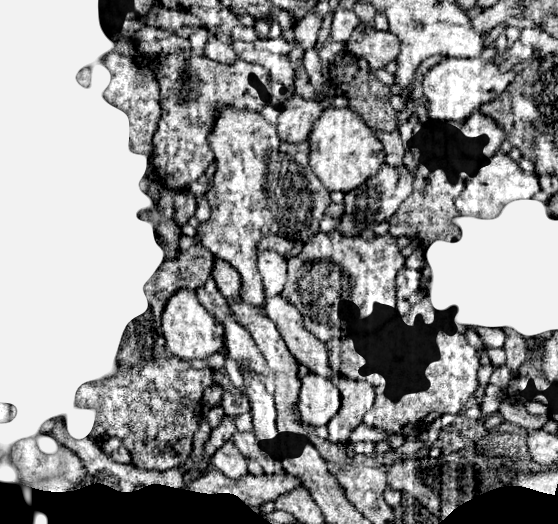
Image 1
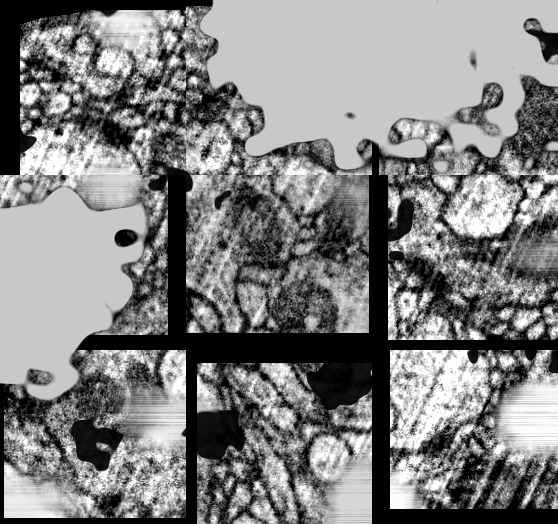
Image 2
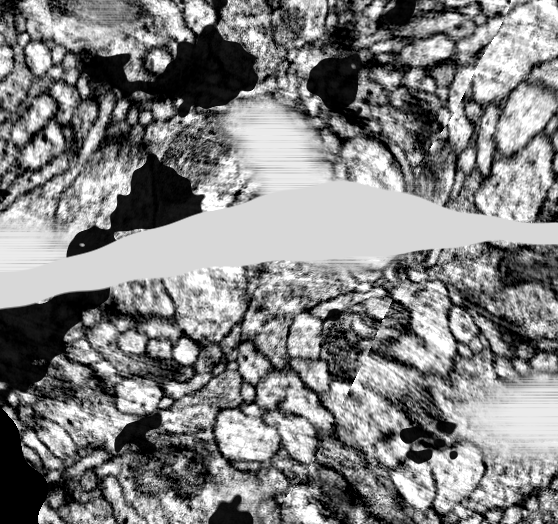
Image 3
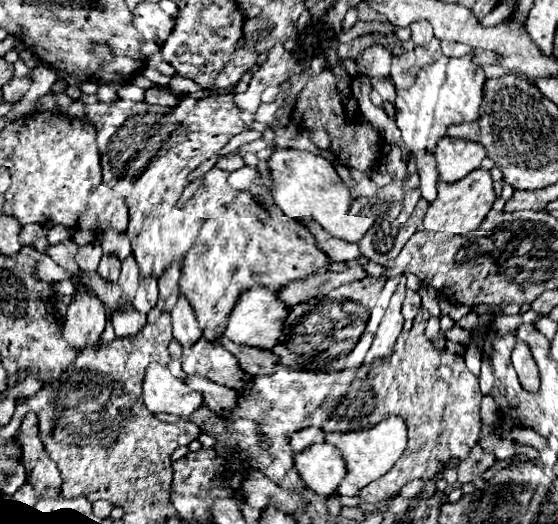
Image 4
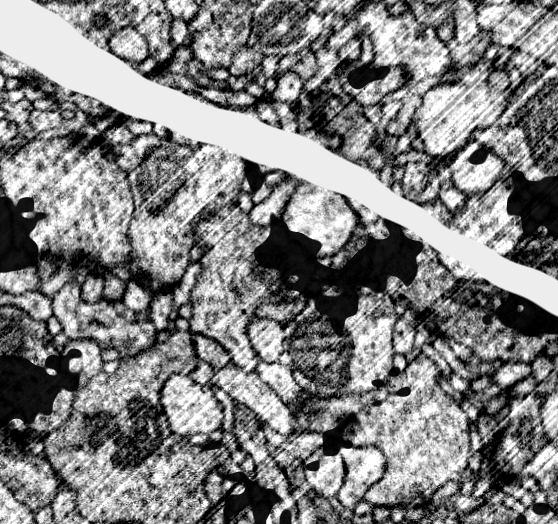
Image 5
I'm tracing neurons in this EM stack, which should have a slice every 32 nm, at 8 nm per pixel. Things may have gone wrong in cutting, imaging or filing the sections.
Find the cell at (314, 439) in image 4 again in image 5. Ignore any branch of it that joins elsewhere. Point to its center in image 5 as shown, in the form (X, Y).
(300, 446)

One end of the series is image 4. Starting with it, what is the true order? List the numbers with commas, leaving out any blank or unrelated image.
4, 3, 5, 2, 1

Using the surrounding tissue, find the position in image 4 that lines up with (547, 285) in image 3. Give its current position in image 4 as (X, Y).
(494, 262)

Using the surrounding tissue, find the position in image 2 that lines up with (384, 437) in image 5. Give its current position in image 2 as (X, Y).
(398, 388)

